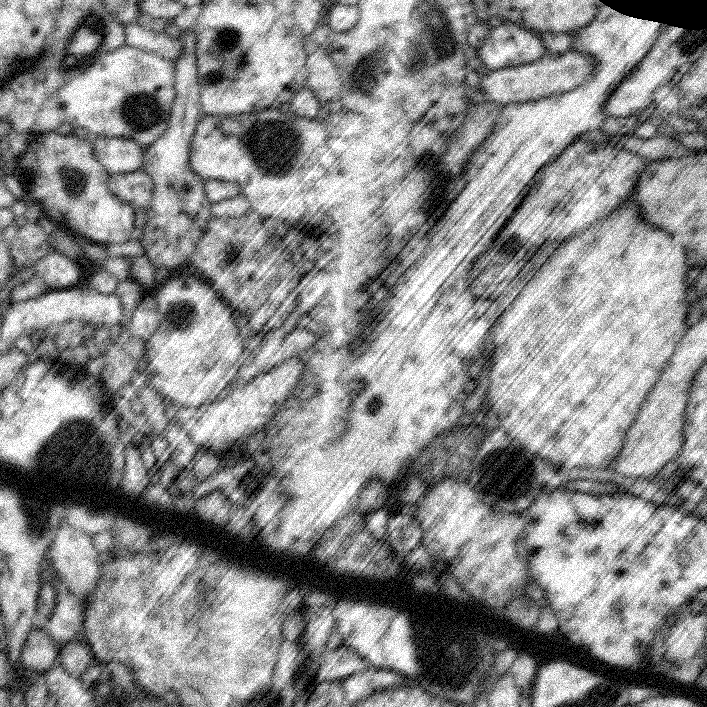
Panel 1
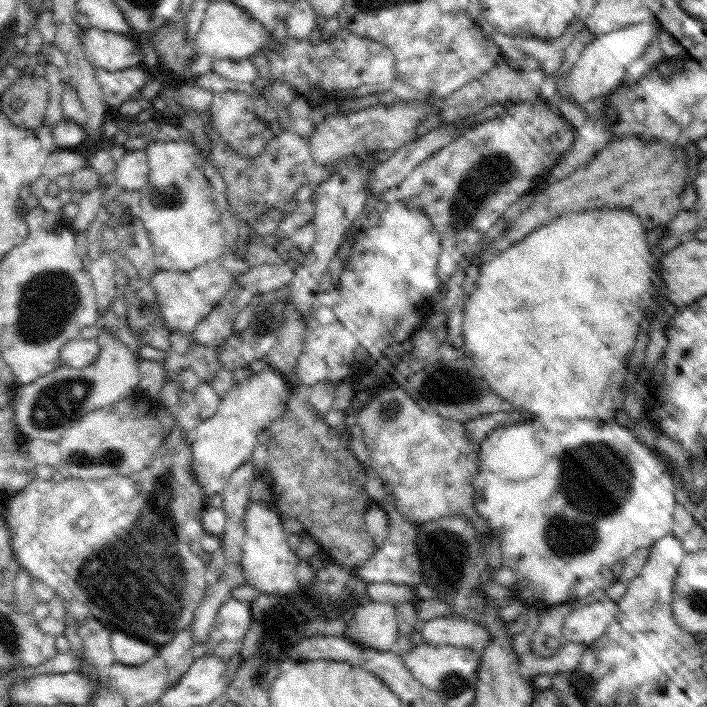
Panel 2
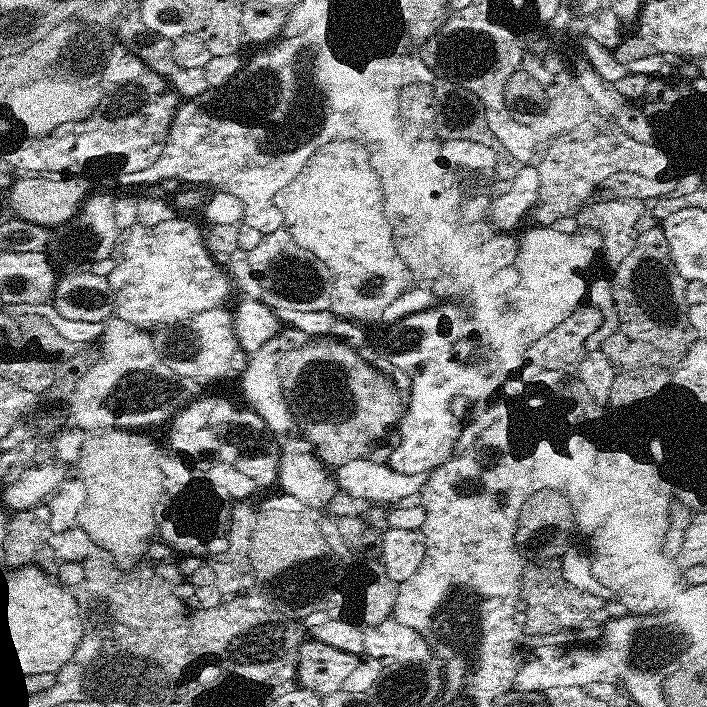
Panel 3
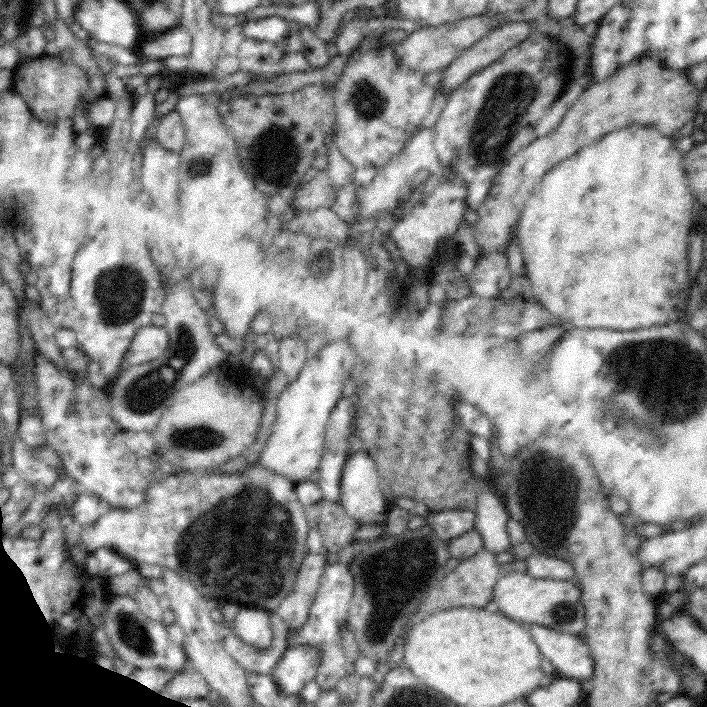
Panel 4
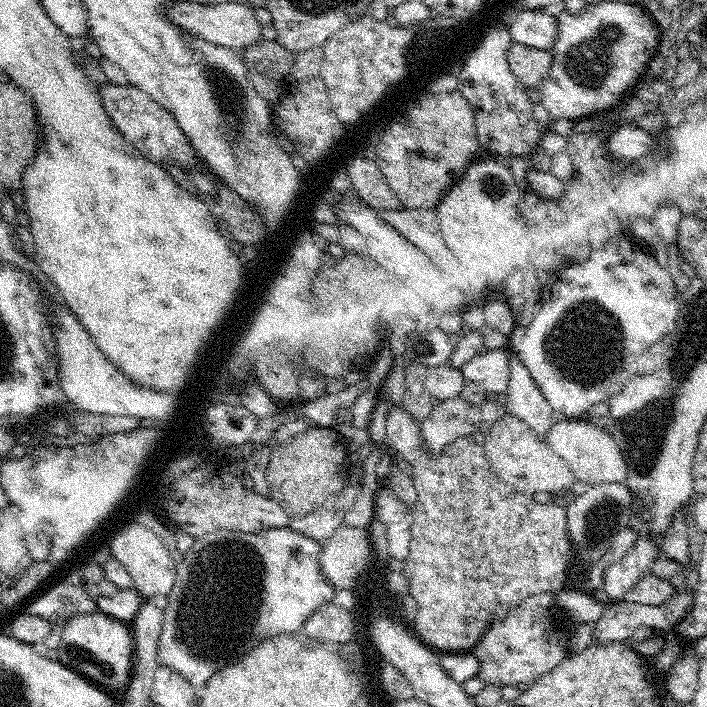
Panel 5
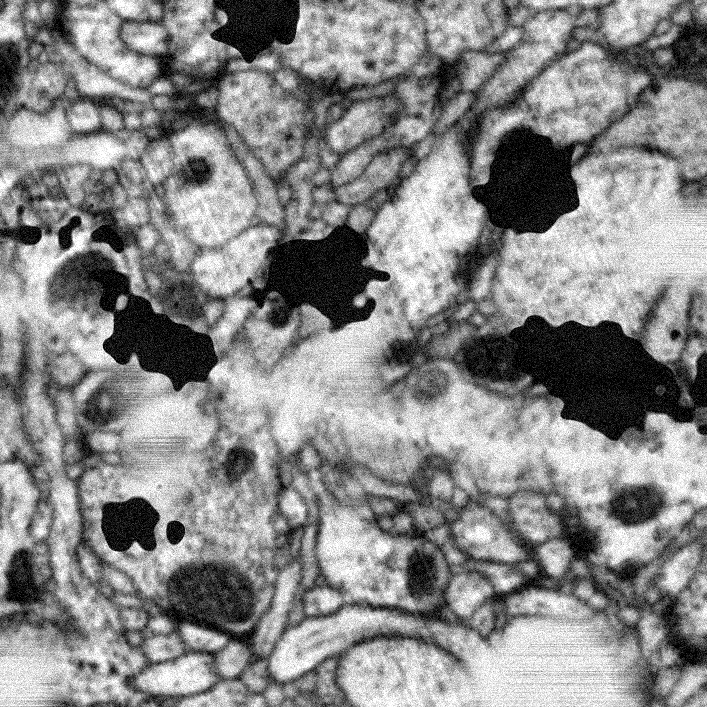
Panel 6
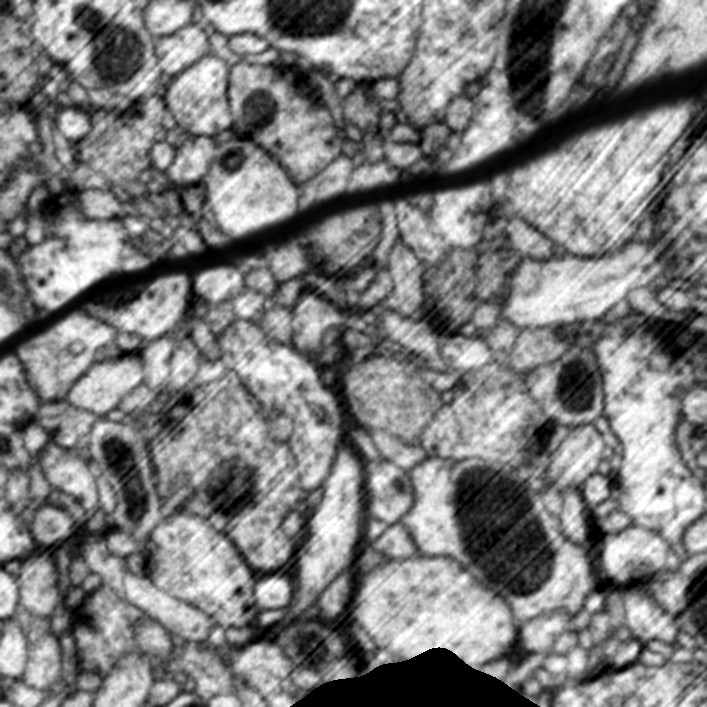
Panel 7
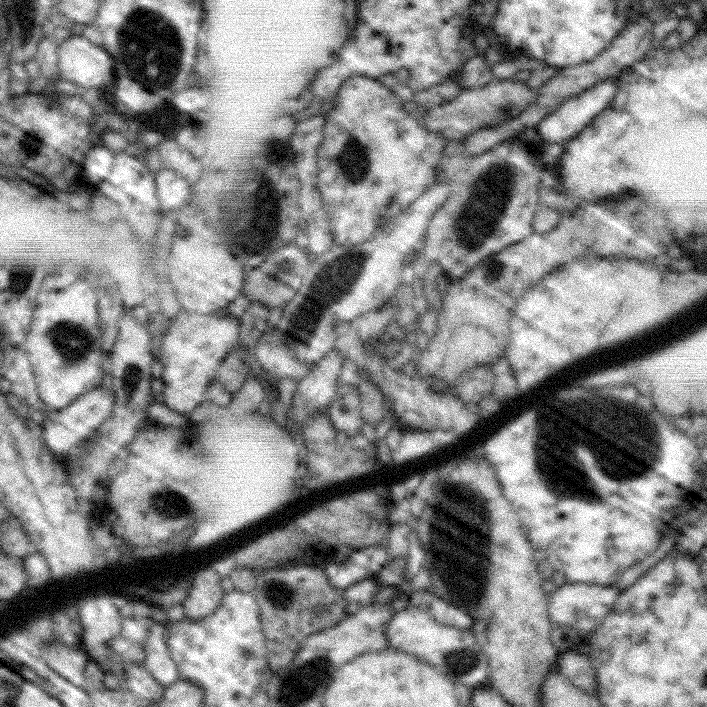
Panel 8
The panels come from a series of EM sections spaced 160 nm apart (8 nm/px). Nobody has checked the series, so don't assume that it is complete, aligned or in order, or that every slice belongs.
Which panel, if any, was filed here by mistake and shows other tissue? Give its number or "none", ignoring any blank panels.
3

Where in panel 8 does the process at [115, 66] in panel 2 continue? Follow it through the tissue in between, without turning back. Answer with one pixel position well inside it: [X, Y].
[81, 62]

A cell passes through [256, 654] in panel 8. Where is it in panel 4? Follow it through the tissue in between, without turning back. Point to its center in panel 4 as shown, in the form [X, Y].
[330, 611]

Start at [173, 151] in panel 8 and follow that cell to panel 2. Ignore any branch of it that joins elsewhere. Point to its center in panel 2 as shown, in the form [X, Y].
[185, 230]

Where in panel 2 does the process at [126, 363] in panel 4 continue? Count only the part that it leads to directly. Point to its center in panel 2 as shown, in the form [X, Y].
[79, 353]

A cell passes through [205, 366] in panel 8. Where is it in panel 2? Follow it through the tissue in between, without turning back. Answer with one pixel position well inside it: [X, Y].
[186, 299]

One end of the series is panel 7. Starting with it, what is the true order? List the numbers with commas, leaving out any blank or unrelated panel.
7, 5, 1, 6, 2, 4, 8

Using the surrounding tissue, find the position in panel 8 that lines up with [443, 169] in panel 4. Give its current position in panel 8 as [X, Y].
[426, 250]

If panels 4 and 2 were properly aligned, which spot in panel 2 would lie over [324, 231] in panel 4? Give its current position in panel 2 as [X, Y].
[280, 284]

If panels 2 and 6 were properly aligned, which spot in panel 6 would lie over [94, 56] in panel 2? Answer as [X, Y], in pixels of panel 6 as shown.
[116, 43]

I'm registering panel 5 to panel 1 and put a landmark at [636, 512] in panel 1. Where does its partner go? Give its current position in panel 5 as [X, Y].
[95, 450]

